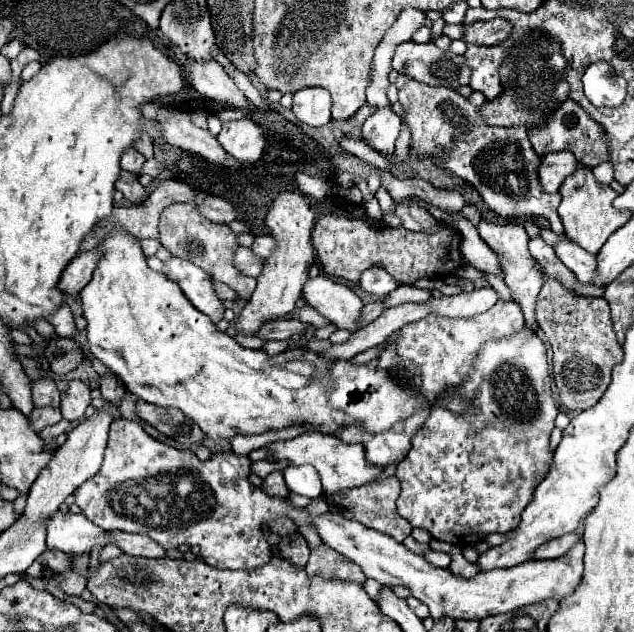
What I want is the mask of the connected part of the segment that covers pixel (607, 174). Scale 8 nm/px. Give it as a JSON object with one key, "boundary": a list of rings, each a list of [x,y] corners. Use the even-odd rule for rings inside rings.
{"boundary":[[[611,161],[597,165],[593,173],[595,173],[595,177],[597,177],[597,181],[599,181],[599,183],[607,183],[607,185],[609,185],[609,183],[613,181],[613,177],[615,177],[615,169],[613,169]]]}

